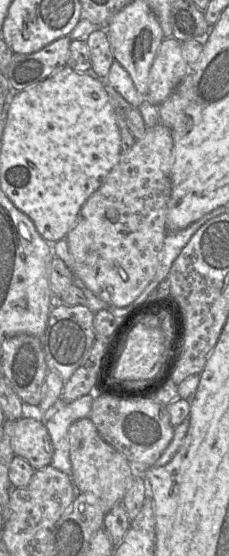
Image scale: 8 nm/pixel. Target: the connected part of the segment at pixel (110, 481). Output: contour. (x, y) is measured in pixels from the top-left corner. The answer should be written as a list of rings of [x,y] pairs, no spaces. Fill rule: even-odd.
[[[83,418],[72,423],[69,427],[68,438],[70,461],[75,484],[81,493],[94,495],[101,502],[102,510],[108,513],[115,505],[122,503],[132,480],[137,475],[134,467],[123,454],[102,439],[90,418]]]

